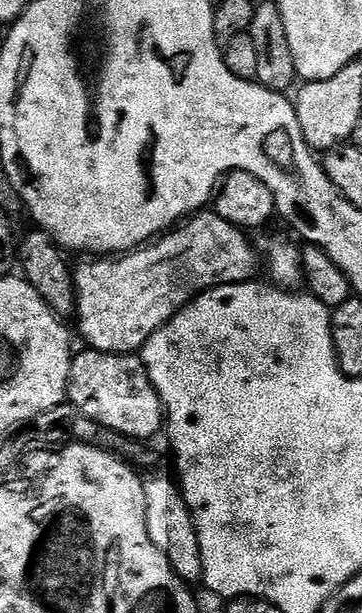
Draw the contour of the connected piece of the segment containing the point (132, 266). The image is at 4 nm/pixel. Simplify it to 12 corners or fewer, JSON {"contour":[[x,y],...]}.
{"contour":[[198,212],[73,270],[84,345],[137,354],[196,295],[254,281],[240,226]]}

